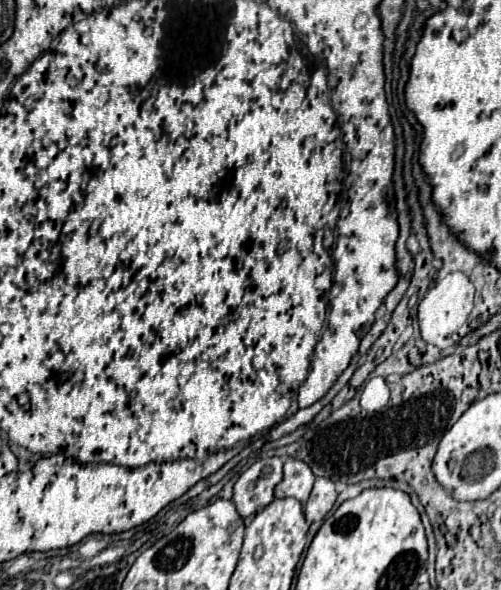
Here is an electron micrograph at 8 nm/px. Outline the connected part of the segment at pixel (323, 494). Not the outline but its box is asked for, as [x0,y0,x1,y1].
[306,478,336,522]

